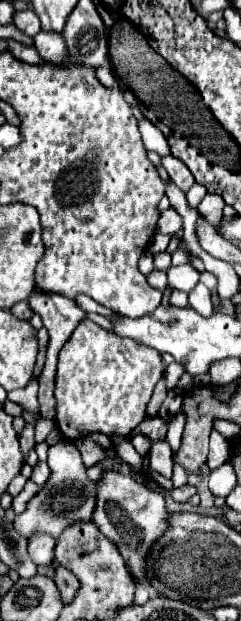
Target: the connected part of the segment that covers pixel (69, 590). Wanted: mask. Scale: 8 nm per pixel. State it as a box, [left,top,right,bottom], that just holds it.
[53,565,79,605]

